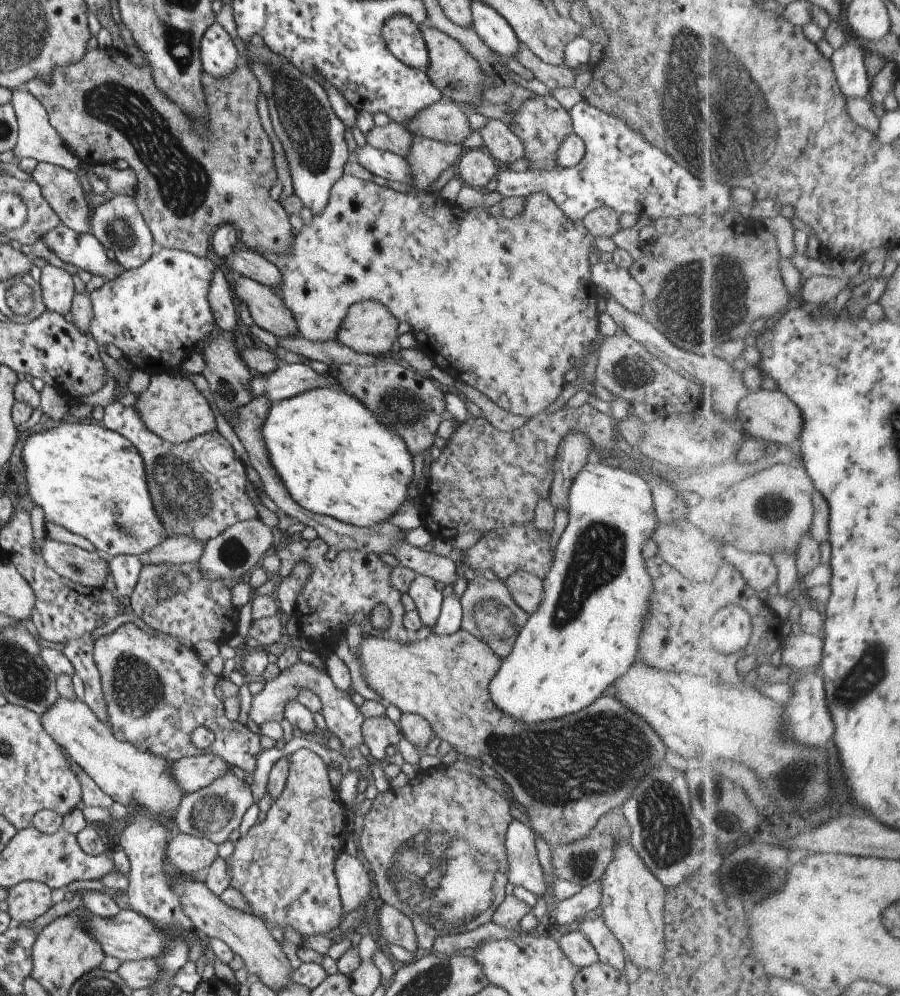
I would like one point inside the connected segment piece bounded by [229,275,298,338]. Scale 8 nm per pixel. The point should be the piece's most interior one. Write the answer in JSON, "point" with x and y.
{"point":[266,308]}

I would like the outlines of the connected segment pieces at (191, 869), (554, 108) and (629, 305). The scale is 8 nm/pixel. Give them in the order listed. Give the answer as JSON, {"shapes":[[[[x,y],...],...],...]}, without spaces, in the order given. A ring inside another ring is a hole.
{"shapes":[[[[172,831],[166,841],[165,860],[183,874],[204,873],[217,857],[217,847],[207,838]]],[[[548,95],[531,96],[529,100],[521,102],[517,112],[508,118],[507,125],[509,130],[515,134],[515,138],[519,139],[525,152],[524,159],[527,160],[527,169],[530,170],[553,170],[559,168],[559,164],[555,162],[555,151],[559,148],[559,144],[571,136],[572,122],[567,112],[560,104]]],[[[599,261],[589,265],[591,282],[604,289],[609,297],[614,298],[627,312],[639,315],[642,312],[643,294],[638,282],[628,270],[614,262]]]]}

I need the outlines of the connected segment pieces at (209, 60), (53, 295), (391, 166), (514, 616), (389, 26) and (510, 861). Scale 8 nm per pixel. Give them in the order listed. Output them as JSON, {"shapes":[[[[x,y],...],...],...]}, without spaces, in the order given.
{"shapes":[[[[216,21],[199,42],[199,60],[211,78],[227,78],[241,64],[233,41]]],[[[42,265],[39,282],[45,311],[63,316],[69,312],[75,290],[72,276],[64,269]]],[[[367,143],[363,144],[363,148],[356,146],[353,154],[355,154],[357,164],[363,166],[372,175],[403,182],[403,184],[415,182],[415,178],[411,176],[411,168],[409,168],[407,160],[396,154],[373,148]]],[[[480,573],[469,575],[459,602],[462,615],[460,628],[483,640],[501,659],[506,657],[511,652],[515,637],[525,624],[528,614],[513,602],[503,582],[499,579],[487,580]]],[[[395,14],[385,21],[379,34],[389,54],[405,66],[426,72],[427,49],[420,30],[411,18]]],[[[511,819],[505,833],[505,854],[507,858],[506,882],[522,886],[533,896],[545,892],[545,878],[537,853],[535,852],[534,833],[530,826]]]]}

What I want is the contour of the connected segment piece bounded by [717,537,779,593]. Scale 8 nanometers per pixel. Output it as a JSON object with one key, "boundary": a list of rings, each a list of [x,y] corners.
{"boundary":[[[718,539],[723,546],[723,556],[735,565],[744,576],[745,582],[756,591],[774,591],[779,578],[778,564],[771,555],[739,550],[733,544]]]}

